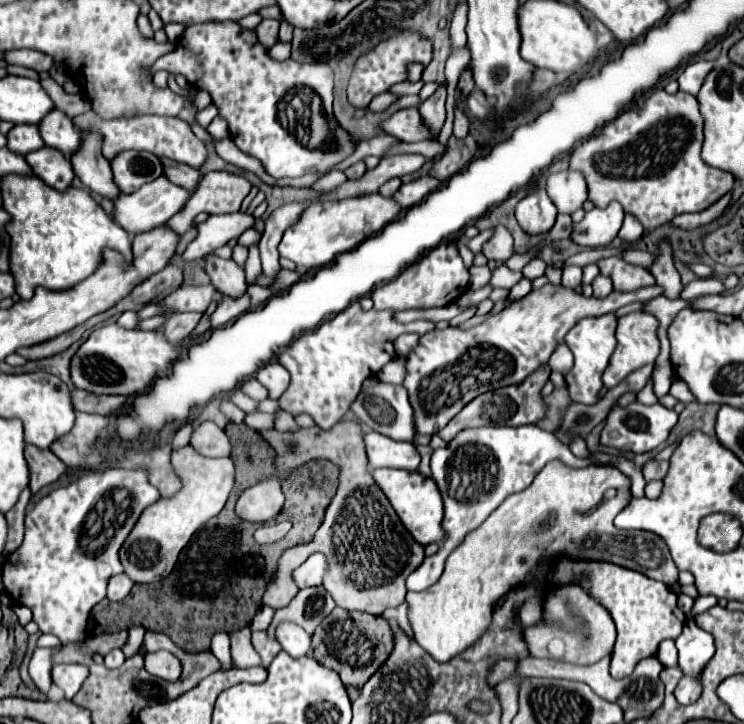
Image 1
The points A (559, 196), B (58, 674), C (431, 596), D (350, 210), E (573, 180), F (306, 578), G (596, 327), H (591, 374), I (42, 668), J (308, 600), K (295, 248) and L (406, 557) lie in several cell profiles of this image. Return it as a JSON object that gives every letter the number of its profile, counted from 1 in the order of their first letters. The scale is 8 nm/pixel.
{"A":1,"B":2,"C":3,"D":4,"E":1,"F":5,"G":6,"H":6,"I":7,"J":8,"K":4,"L":9}

